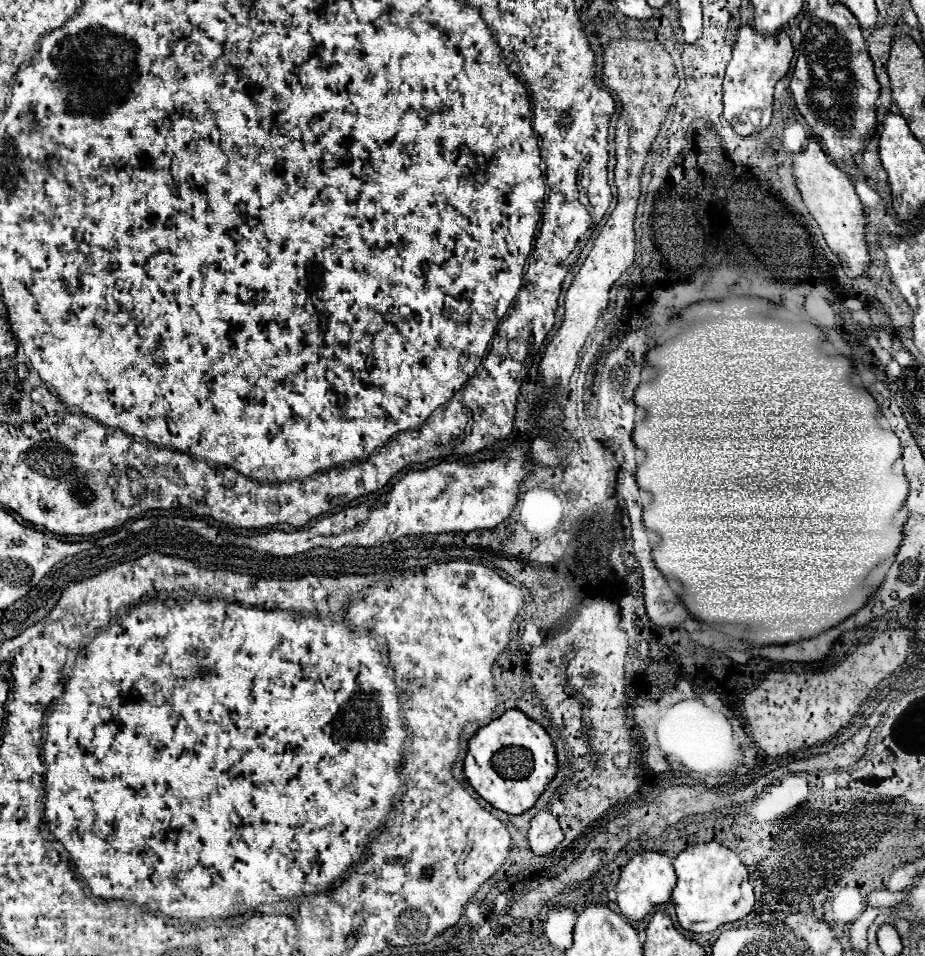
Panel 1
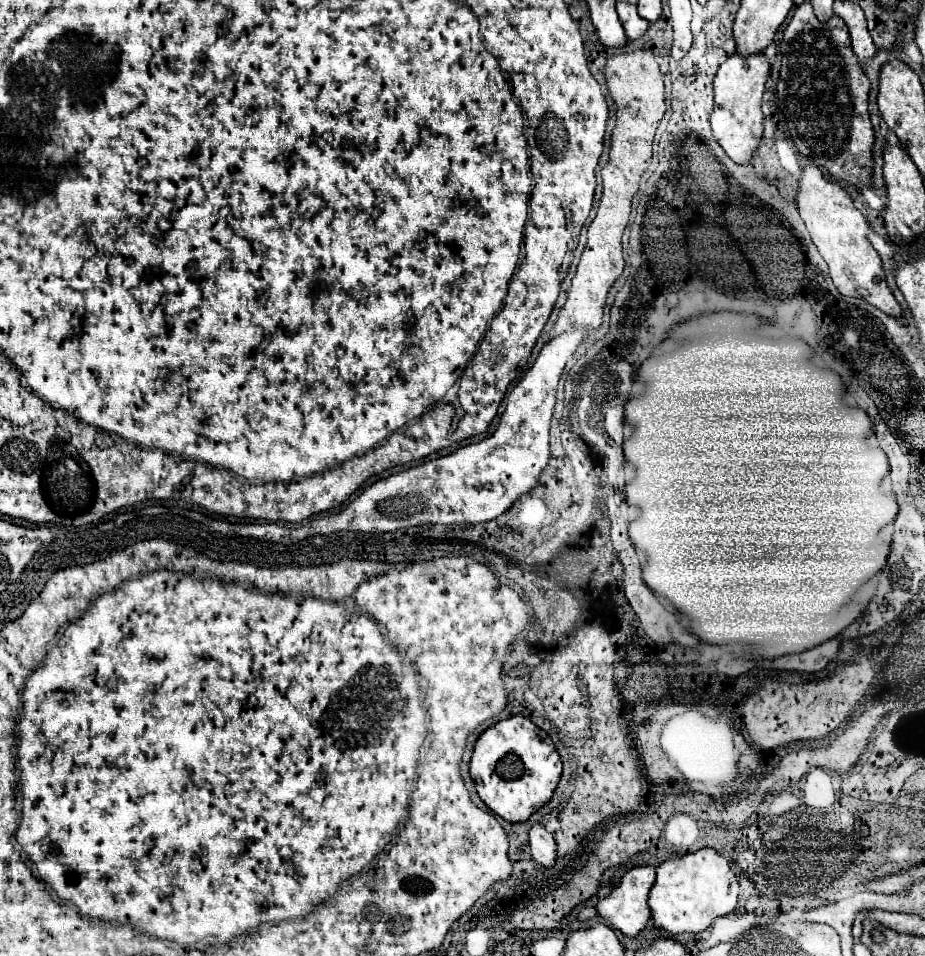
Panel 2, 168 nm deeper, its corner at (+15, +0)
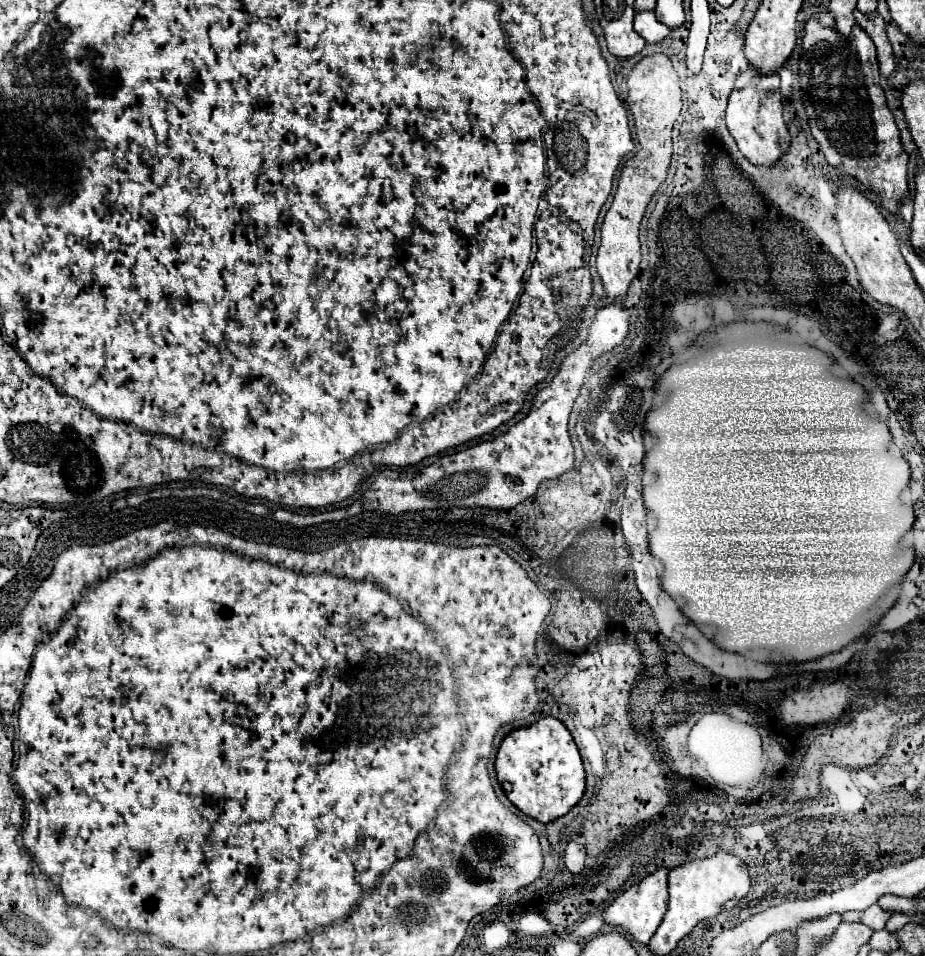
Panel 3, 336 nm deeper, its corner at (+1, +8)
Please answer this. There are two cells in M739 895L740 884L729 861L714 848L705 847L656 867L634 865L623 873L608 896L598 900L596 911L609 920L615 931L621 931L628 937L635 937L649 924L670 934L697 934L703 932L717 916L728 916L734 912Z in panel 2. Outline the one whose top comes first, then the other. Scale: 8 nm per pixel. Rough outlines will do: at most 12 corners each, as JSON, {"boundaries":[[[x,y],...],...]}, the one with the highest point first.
{"boundaries":[[[705,847],[656,866],[651,924],[703,932],[740,884]],[[634,865],[596,911],[635,937],[651,924],[656,867]]]}

